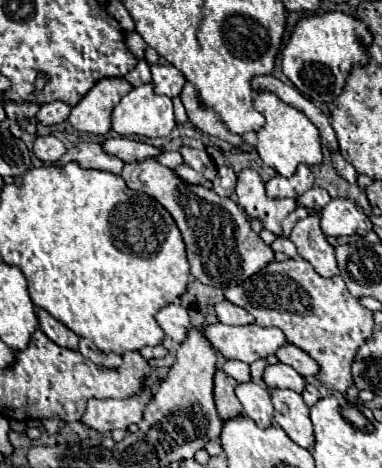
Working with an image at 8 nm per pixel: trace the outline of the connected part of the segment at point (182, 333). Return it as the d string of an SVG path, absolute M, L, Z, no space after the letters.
M169 304L165 308L161 308L155 316L157 324L163 328L163 332L175 340L175 342L183 342L187 338L187 330L189 330L189 316L187 310L179 304Z

